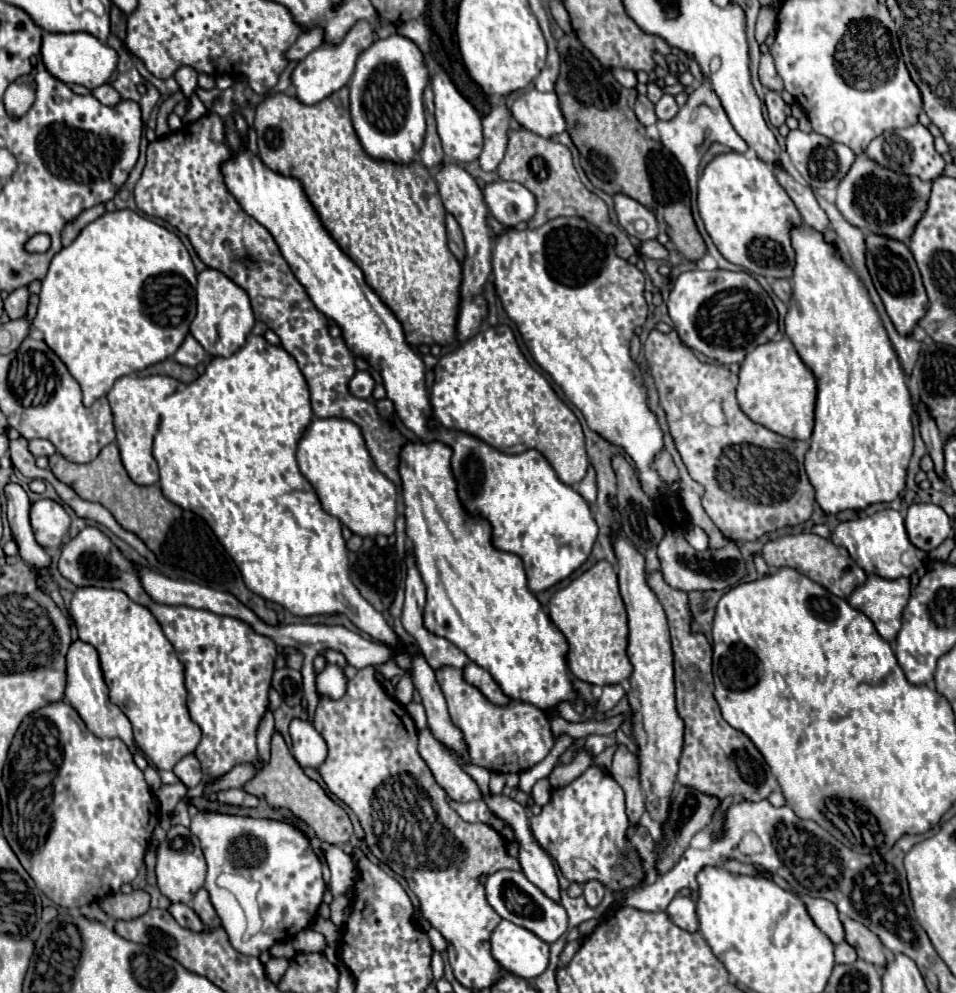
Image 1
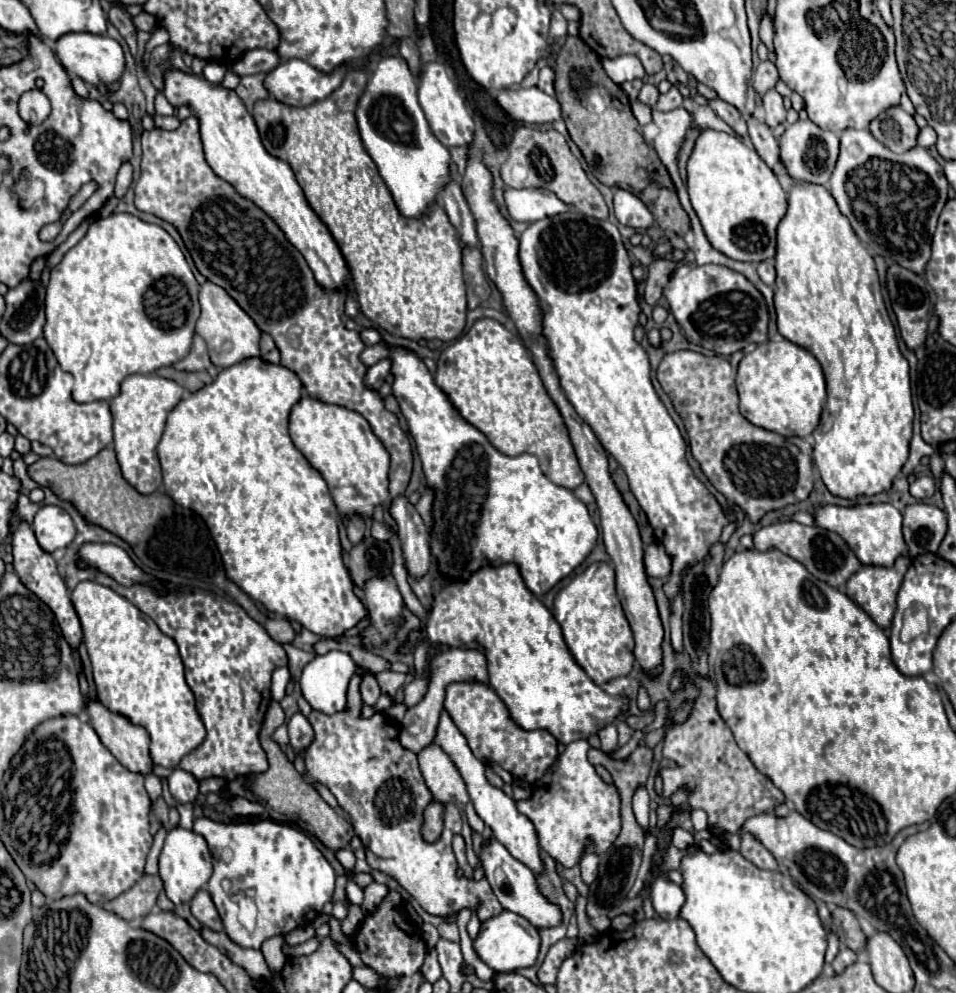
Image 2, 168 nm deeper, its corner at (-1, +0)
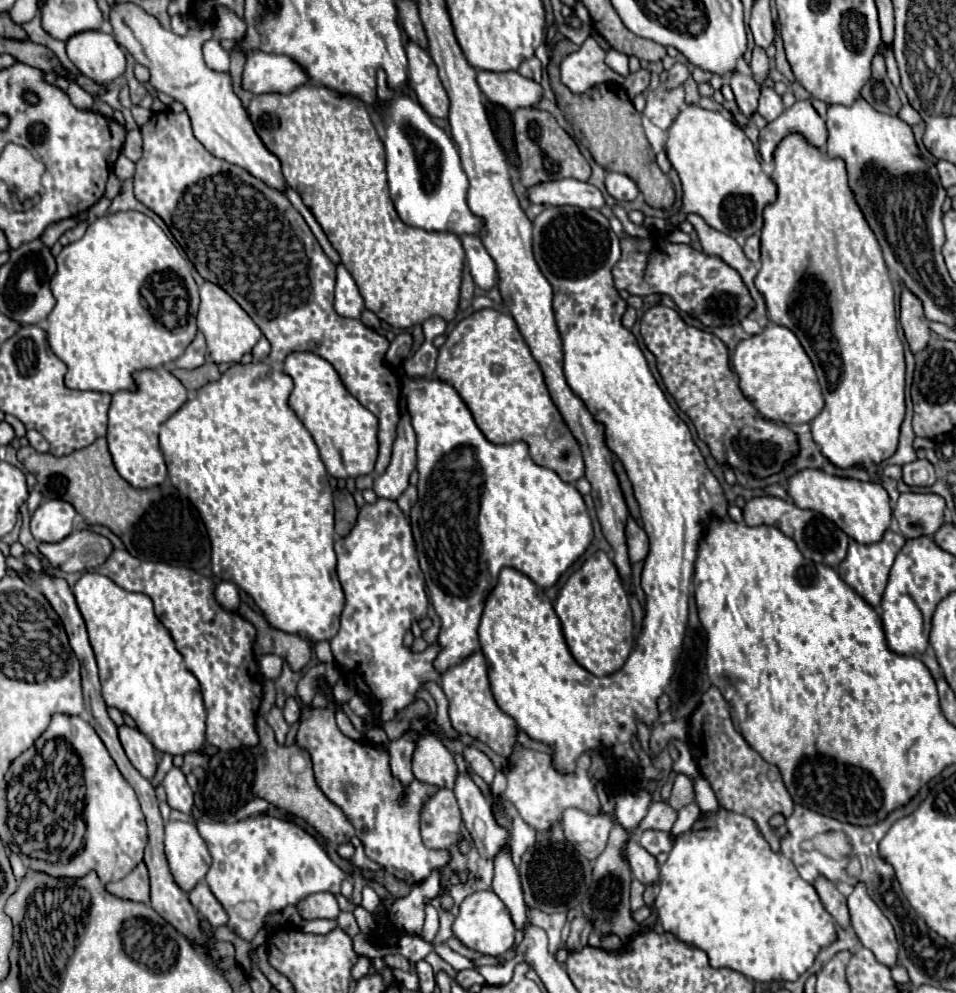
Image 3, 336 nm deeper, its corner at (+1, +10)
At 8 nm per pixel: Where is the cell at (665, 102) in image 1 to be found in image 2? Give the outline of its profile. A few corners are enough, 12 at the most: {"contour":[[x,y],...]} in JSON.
{"contour":[[671,86],[659,96],[657,110],[669,112],[683,102],[681,92]]}

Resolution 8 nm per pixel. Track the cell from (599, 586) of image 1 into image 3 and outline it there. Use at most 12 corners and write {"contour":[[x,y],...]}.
{"contour":[[597,550],[555,600],[567,646],[595,676],[633,650],[615,564]]}

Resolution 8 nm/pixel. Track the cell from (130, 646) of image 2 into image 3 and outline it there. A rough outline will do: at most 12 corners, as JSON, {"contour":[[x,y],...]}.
{"contour":[[85,572],[77,606],[105,704],[157,750],[197,752],[207,718],[151,598]]}

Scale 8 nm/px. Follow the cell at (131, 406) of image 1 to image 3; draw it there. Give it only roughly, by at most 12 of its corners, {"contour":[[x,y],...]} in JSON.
{"contour":[[165,368],[111,396],[105,438],[133,488],[167,478],[159,426],[187,402]]}

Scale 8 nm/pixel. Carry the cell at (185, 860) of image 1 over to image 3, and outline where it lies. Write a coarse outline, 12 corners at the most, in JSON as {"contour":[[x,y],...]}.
{"contour":[[193,822],[165,824],[165,856],[175,882],[193,890],[211,866]]}

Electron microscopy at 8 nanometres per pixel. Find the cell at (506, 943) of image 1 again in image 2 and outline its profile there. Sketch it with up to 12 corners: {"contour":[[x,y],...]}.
{"contour":[[503,910],[481,924],[475,952],[495,972],[537,962],[541,938]]}

